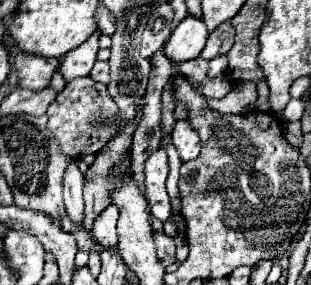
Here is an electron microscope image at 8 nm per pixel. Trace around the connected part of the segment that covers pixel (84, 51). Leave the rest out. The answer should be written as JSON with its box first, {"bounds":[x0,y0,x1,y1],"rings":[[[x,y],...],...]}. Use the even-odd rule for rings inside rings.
{"bounds":[60,31,100,81],"rings":[[[96,31],[92,37],[88,37],[80,47],[76,47],[76,51],[68,51],[68,55],[64,55],[62,65],[60,65],[60,73],[64,77],[64,81],[74,79],[74,77],[86,77],[96,61],[96,51],[98,51],[98,35],[100,31]]]}

